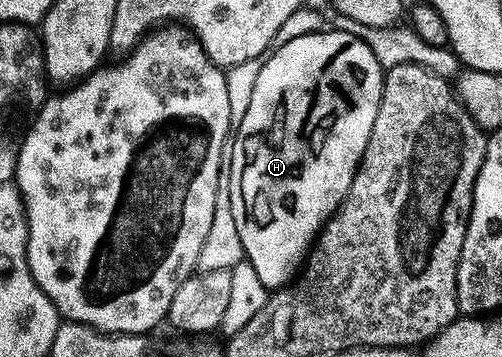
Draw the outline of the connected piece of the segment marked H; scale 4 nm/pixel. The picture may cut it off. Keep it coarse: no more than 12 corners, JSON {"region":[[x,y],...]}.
{"region":[[334,28],[274,49],[228,149],[266,290],[299,276],[384,70]]}

